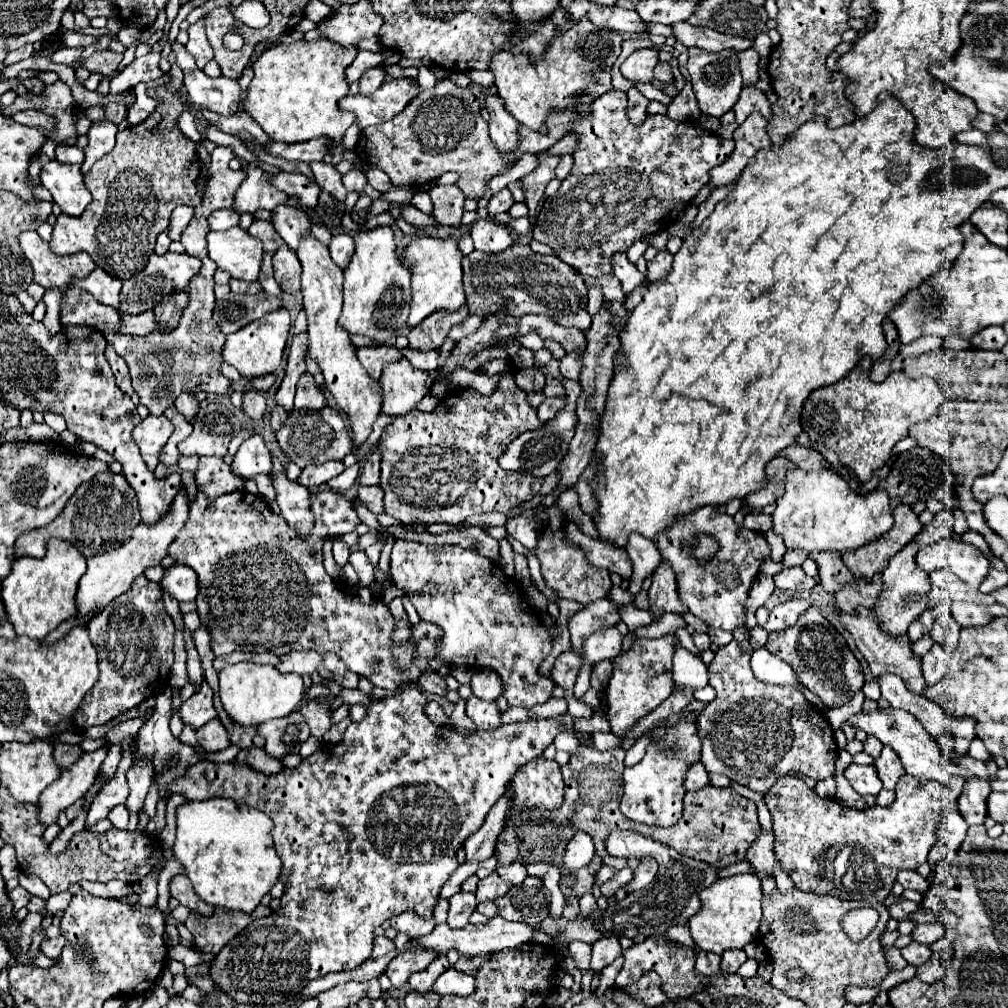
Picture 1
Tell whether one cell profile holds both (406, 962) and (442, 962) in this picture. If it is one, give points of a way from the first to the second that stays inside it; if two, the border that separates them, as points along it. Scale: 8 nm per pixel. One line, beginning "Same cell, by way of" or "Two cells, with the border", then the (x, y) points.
Two cells, with the border (408, 982), (408, 979), (414, 973), (424, 971), (438, 956)

